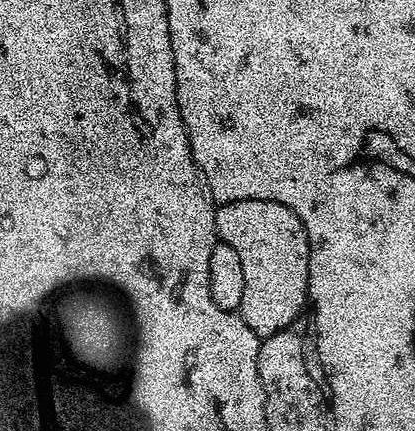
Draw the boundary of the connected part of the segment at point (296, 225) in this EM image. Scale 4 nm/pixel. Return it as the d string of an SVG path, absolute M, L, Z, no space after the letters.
M247 198L219 205L215 210L216 236L237 251L241 257L243 275L243 298L239 314L248 327L261 339L272 337L277 331L290 326L300 318L299 314L307 305L308 259L310 245L308 233L300 217L284 204L271 198Z

